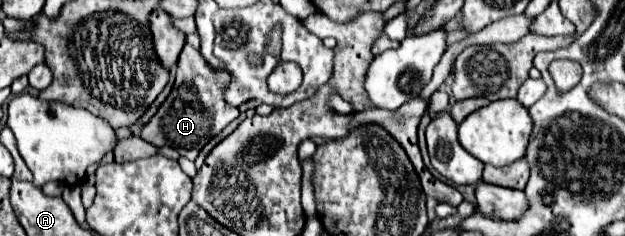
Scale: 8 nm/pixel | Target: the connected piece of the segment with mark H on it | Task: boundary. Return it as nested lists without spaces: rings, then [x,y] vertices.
[[[186,43],[178,59],[174,87],[166,101],[158,107],[156,115],[142,127],[140,137],[156,147],[168,145],[176,149],[182,157],[194,161],[200,149],[214,135],[218,135],[230,121],[238,117],[238,107],[232,107],[224,101],[224,89],[228,83],[230,83],[228,71],[212,69],[200,51]]]

